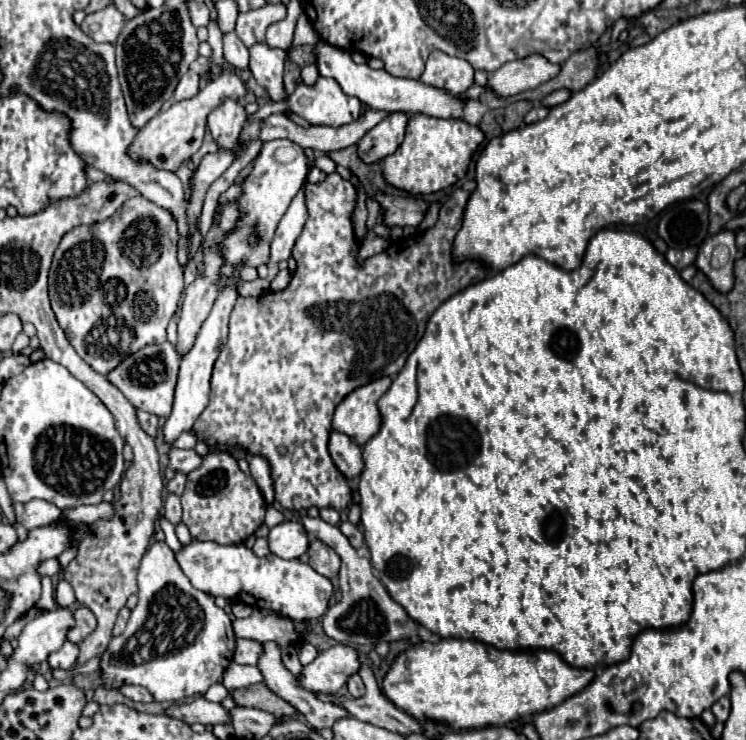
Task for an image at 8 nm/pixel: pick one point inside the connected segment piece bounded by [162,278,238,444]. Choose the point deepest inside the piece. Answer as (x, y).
(191, 395)

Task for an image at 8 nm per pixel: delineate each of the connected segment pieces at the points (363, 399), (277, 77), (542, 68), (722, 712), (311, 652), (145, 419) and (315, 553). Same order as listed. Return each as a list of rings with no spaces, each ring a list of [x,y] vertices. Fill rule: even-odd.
[[[378,378],[346,396],[332,418],[332,428],[350,436],[358,446],[364,446],[380,430],[378,398],[390,388],[390,378]]]
[[[256,44],[254,48],[250,48],[250,72],[254,80],[268,92],[272,102],[288,100],[282,80],[284,56],[284,50],[272,50],[266,44]]]
[[[530,54],[522,60],[504,64],[498,72],[488,74],[488,86],[498,96],[514,96],[536,88],[560,72],[560,64],[552,64],[542,54]]]
[[[728,696],[720,698],[720,700],[718,700],[710,710],[714,712],[716,722],[726,722],[726,716],[730,714],[730,698],[728,698]]]
[[[304,642],[304,644],[298,648],[298,656],[300,656],[300,662],[306,666],[306,664],[310,664],[310,662],[318,656],[318,652],[316,652],[316,648],[314,648],[312,644]]]
[[[138,410],[138,420],[142,424],[142,428],[150,434],[150,436],[156,436],[158,434],[158,418],[150,412],[144,412],[144,410]]]
[[[310,536],[308,556],[310,556],[310,566],[318,574],[322,574],[322,576],[326,576],[330,580],[334,580],[338,576],[338,570],[340,570],[340,558],[338,558],[338,554],[328,544],[324,544],[322,540],[318,540],[316,536]]]

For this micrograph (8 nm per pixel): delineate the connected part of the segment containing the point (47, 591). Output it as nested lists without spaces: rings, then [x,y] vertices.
[[[42,576],[42,598],[40,598],[38,606],[44,608],[44,610],[54,610],[56,608],[54,586],[52,586],[52,580],[48,576]]]

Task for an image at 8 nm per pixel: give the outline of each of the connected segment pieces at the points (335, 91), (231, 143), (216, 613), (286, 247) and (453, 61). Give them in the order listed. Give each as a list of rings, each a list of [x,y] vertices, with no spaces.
[[[318,76],[318,80],[312,86],[300,82],[296,86],[296,90],[290,94],[290,100],[286,104],[274,104],[274,108],[260,108],[252,118],[262,120],[262,118],[270,116],[272,110],[280,112],[280,110],[286,110],[286,108],[292,110],[292,112],[296,112],[298,116],[306,118],[314,126],[334,126],[336,128],[336,126],[350,124],[350,122],[354,122],[360,116],[360,100],[354,98],[354,96],[344,94],[342,88],[340,88],[340,84],[334,78],[324,78],[324,76]]]
[[[226,98],[218,108],[208,114],[208,128],[220,148],[232,150],[238,144],[238,134],[246,124],[244,108]]]
[[[154,542],[138,570],[140,598],[126,630],[114,636],[100,658],[106,690],[124,684],[146,688],[158,702],[178,702],[204,694],[212,684],[222,682],[236,636],[228,614],[214,604],[214,596],[196,590],[180,570],[174,552],[166,542]]]
[[[302,186],[276,228],[276,234],[272,240],[272,250],[270,250],[270,264],[278,264],[280,260],[290,258],[290,252],[292,252],[306,220],[308,220],[308,210],[306,210],[304,186]]]
[[[434,50],[426,60],[426,70],[420,80],[430,86],[446,88],[454,94],[464,94],[474,84],[474,68],[462,58]]]

